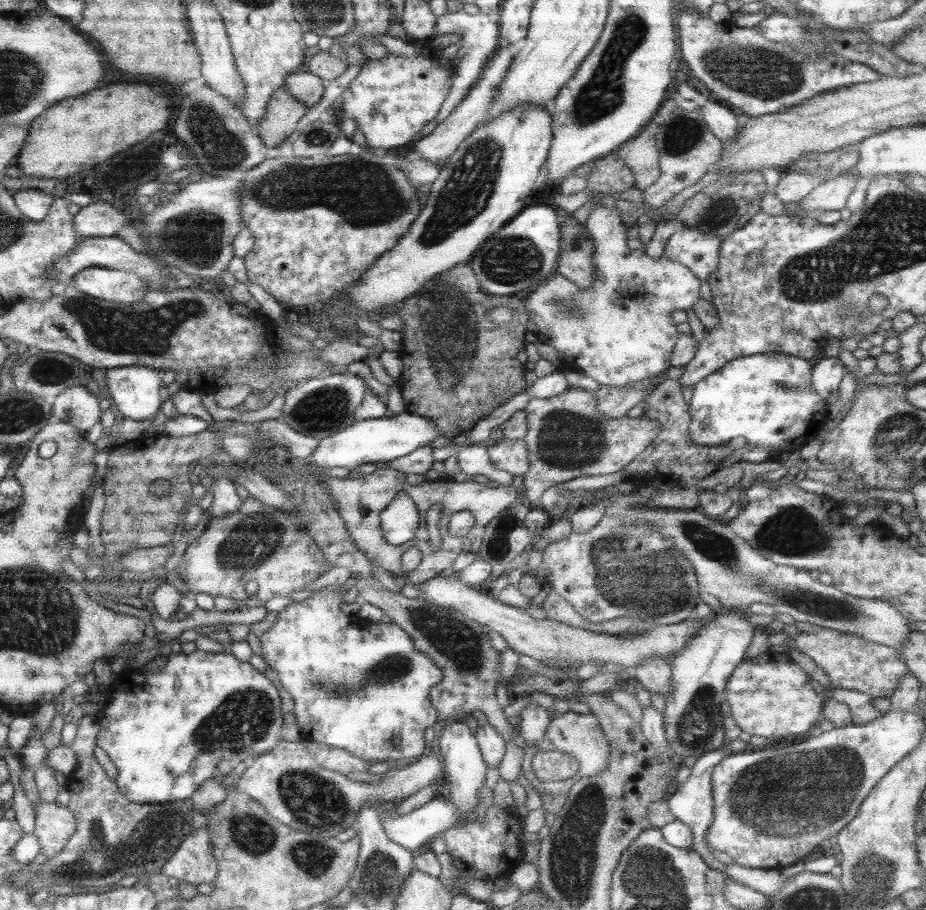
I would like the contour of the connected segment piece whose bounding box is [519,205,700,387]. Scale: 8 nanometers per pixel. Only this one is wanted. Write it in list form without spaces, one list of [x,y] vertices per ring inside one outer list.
[[[595,206],[584,223],[586,232],[591,237],[594,249],[594,278],[591,287],[578,290],[570,281],[553,274],[547,281],[533,286],[522,293],[523,305],[527,320],[530,319],[537,335],[543,344],[550,345],[563,355],[560,365],[561,372],[575,370],[583,372],[606,387],[622,387],[627,383],[662,376],[669,368],[669,356],[679,333],[676,323],[671,318],[673,310],[691,310],[691,306],[700,298],[697,294],[700,281],[681,264],[663,258],[652,260],[645,256],[643,250],[630,250],[626,246],[626,226],[616,210]]]

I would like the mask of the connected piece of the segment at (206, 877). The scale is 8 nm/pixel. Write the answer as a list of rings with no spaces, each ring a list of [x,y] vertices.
[[[199,828],[181,840],[173,854],[159,866],[158,872],[167,878],[183,880],[193,887],[213,882],[217,875],[217,860],[211,851],[208,835]]]

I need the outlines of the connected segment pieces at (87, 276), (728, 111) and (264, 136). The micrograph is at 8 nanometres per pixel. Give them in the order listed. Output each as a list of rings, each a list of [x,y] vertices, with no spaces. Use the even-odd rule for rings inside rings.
[[[87,268],[72,277],[80,293],[91,298],[133,304],[145,296],[148,288],[135,272],[122,272],[105,268]]]
[[[707,102],[705,106],[698,109],[701,119],[709,132],[722,143],[731,142],[739,130],[736,114],[731,108],[717,106],[713,102]]]
[[[278,88],[271,93],[265,112],[256,127],[256,134],[268,147],[279,146],[299,125],[297,121],[305,112],[306,106],[293,99],[287,89]]]

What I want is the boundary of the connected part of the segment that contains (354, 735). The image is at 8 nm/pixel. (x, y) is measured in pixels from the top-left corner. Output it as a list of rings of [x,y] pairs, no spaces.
[[[326,585],[300,594],[258,637],[259,656],[275,670],[279,687],[293,699],[292,716],[303,741],[339,748],[365,762],[421,757],[425,746],[423,731],[436,722],[428,693],[441,681],[441,670],[425,654],[415,650],[413,640],[399,626],[363,622],[343,609],[333,614],[333,596],[344,594],[347,586]]]

